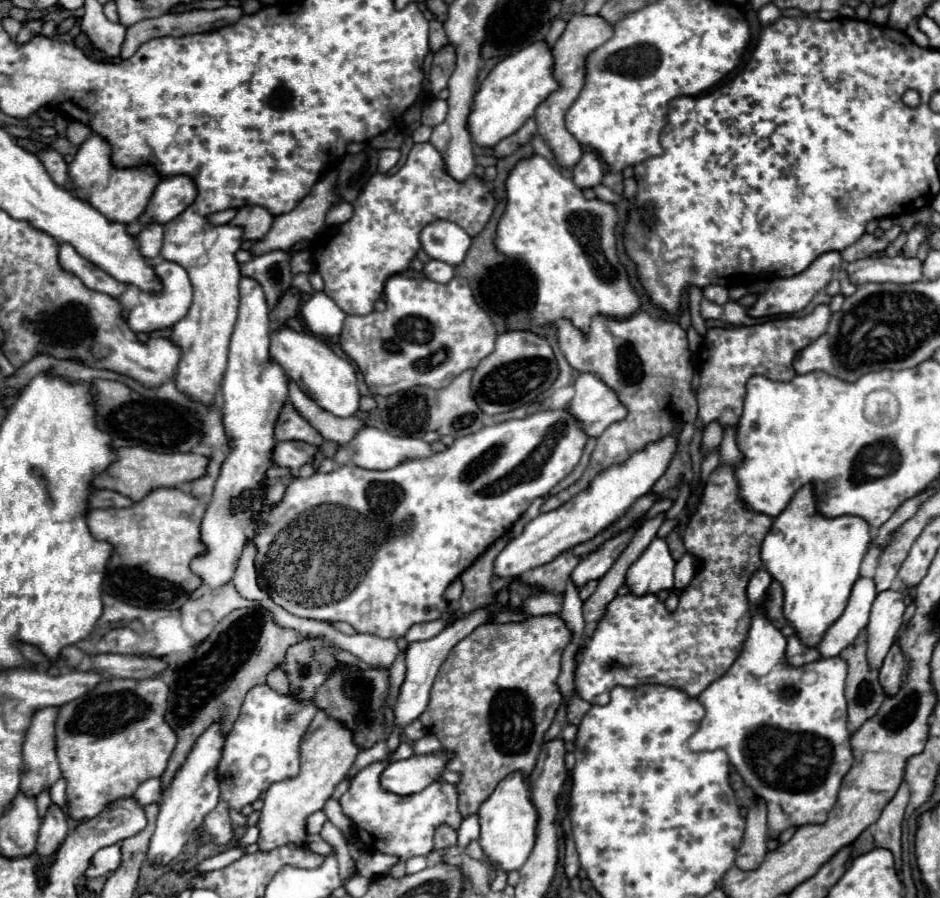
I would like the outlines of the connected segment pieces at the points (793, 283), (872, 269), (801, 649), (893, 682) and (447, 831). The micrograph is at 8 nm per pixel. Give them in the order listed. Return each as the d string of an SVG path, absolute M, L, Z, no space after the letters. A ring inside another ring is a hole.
M825 252L821 254L805 272L797 274L797 276L791 276L791 278L775 278L769 282L769 288L767 288L767 298L765 298L765 292L759 294L759 300L755 302L753 308L749 308L749 314L753 318L767 318L767 316L779 316L779 314L793 314L793 312L799 312L803 310L817 292L821 292L833 278L835 270L839 270L843 264L843 258L839 252Z
M877 256L877 258L863 258L845 264L845 270L851 276L853 284L867 284L867 282L895 282L895 284L911 284L923 280L923 262L919 258L905 258L905 256Z
M797 636L787 638L787 662L791 666L803 666L819 660L821 654L815 646L805 646Z
M893 644L885 662L883 662L883 668L879 670L879 682L885 688L887 696L893 696L899 690L903 674L905 674L903 654L901 654L901 648L897 644Z
M439 826L435 832L435 848L449 848L457 844L457 832L451 826Z

